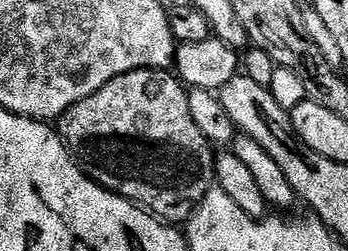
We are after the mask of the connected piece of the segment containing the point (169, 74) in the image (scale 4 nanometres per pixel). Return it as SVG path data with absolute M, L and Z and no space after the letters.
M141 68L128 74L120 74L120 78L112 78L112 82L108 82L108 86L100 86L100 90L96 90L96 94L92 94L88 98L84 98L80 102L73 104L57 121L56 131L61 136L62 141L66 143L66 147L69 148L71 156L85 169L90 179L95 180L101 188L111 187L110 167L114 167L122 175L122 185L117 185L116 188L119 196L123 196L126 200L131 200L133 204L138 205L140 208L145 208L147 212L157 216L159 220L178 226L189 220L192 213L194 213L194 207L210 193L210 189L215 183L214 158L216 152L204 138L204 134L200 134L199 128L196 127L196 122L192 119L192 113L188 107L189 97L190 93L186 85L178 79L173 71Z

